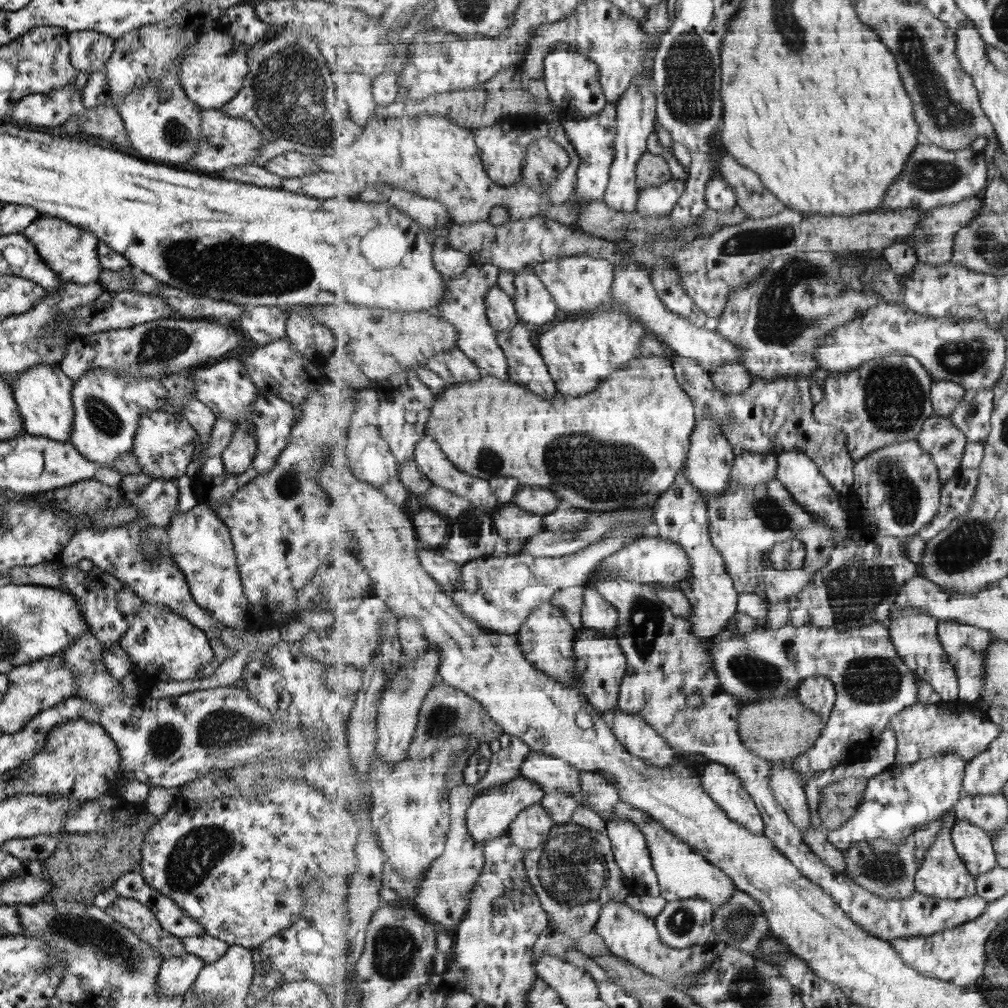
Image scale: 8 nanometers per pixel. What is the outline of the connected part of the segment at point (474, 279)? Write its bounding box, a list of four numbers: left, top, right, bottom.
[434,262,510,380]

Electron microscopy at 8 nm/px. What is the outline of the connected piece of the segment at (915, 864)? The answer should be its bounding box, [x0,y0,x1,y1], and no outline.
[842,819,943,901]

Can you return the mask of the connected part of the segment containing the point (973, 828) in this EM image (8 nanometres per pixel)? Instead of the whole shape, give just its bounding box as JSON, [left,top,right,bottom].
[952,819,998,877]

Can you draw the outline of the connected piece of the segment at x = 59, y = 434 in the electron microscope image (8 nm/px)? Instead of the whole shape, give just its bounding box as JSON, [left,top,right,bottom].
[12,365,73,442]

